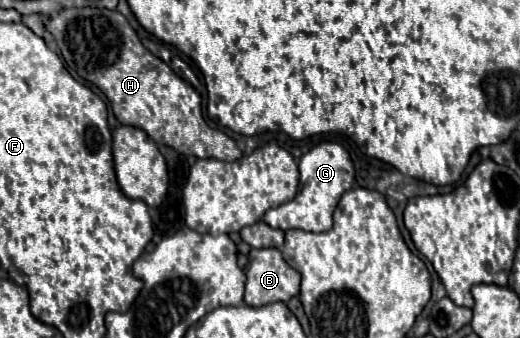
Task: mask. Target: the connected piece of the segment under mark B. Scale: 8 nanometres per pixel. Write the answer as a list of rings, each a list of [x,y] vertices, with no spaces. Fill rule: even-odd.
[[[277,248],[251,250],[247,264],[245,304],[265,306],[271,302],[289,302],[299,296],[301,274],[291,268]]]

